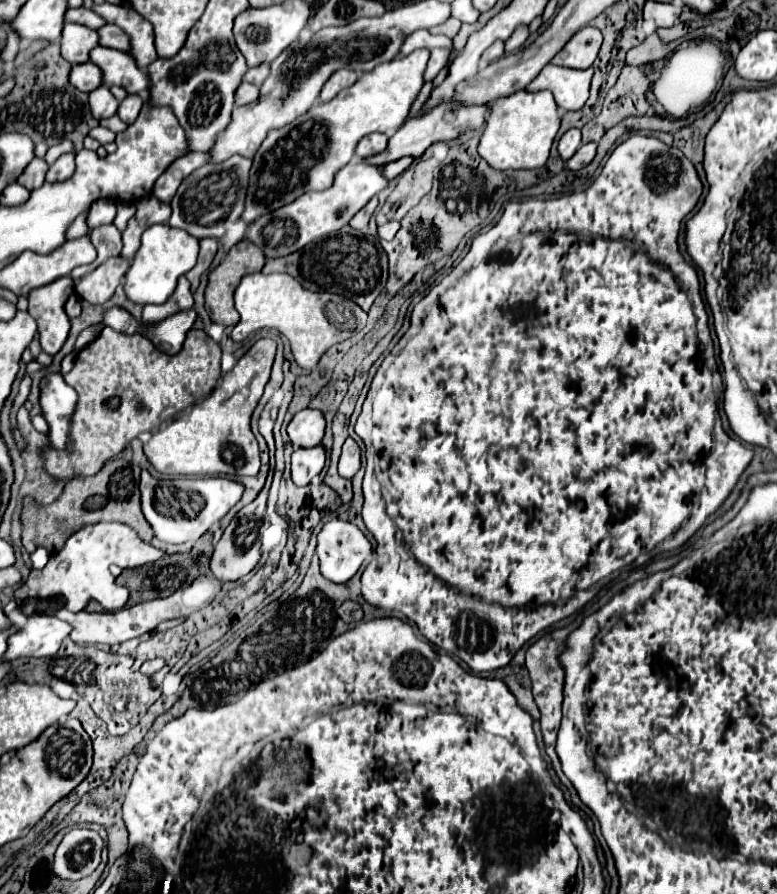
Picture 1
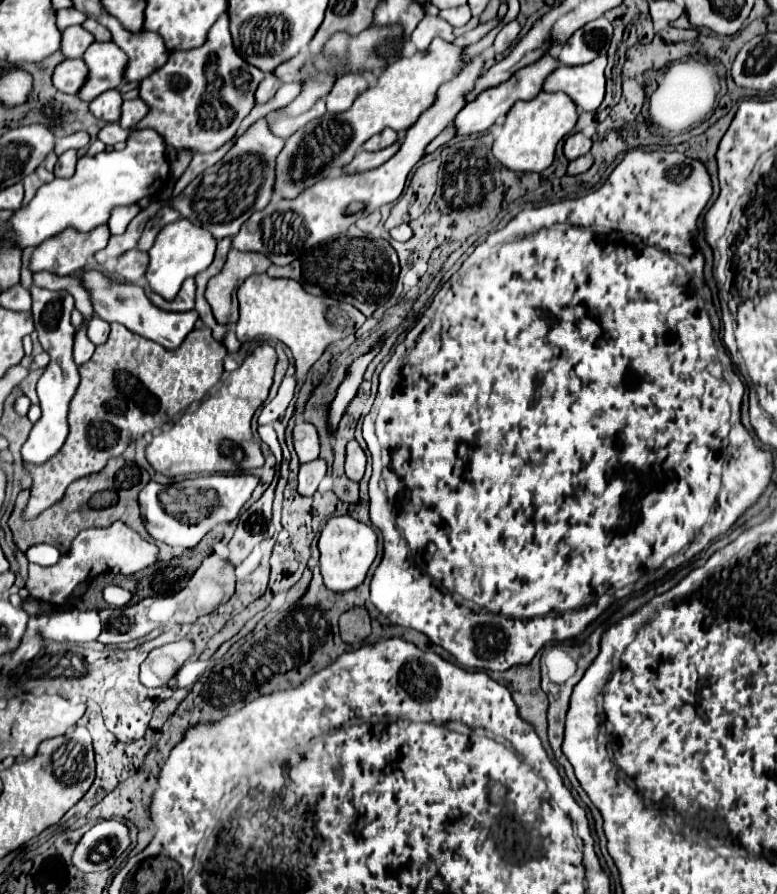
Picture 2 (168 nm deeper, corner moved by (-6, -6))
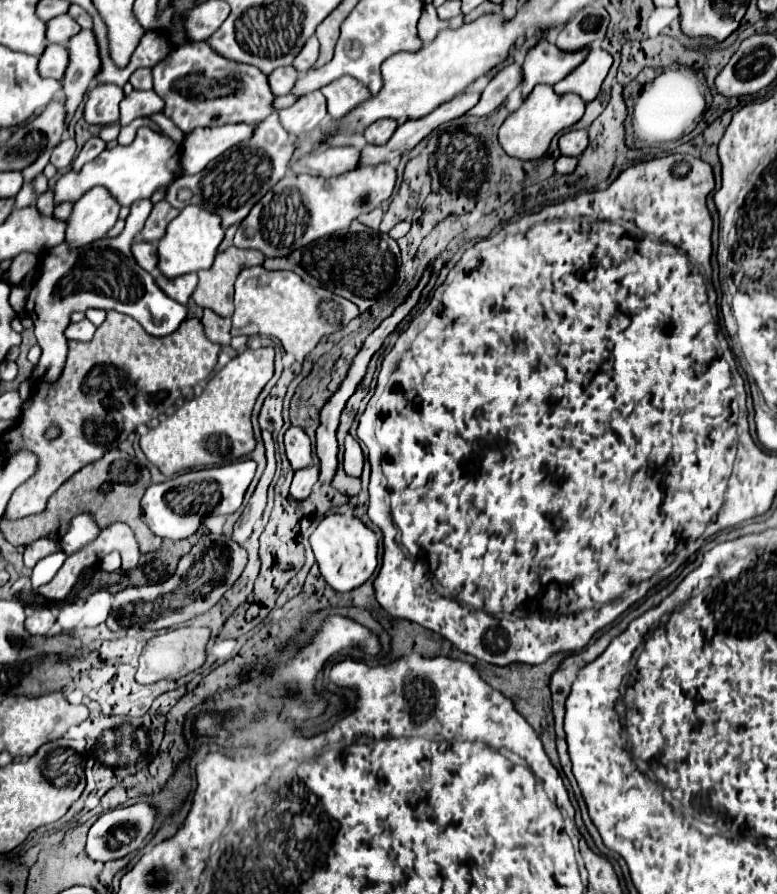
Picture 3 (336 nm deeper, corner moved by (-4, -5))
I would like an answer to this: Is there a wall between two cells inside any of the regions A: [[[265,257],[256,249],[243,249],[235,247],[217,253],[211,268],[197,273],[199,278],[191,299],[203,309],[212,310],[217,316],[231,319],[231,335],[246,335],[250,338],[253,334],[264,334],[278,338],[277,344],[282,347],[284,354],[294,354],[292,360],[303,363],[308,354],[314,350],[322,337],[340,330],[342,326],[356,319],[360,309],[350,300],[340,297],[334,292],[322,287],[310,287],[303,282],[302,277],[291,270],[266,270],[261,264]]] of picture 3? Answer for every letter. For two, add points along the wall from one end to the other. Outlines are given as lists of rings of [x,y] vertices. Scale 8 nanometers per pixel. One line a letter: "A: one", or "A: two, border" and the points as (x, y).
A: two, border (260, 265), (245, 267), (236, 276), (232, 296), (234, 308), (231, 317)

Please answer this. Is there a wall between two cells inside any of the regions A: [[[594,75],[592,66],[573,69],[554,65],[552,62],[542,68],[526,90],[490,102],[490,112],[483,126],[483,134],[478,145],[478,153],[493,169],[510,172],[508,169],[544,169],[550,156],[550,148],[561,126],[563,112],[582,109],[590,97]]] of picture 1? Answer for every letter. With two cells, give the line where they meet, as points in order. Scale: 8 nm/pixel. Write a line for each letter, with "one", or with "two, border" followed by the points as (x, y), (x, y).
A: two, border (526, 90), (548, 89), (562, 112)

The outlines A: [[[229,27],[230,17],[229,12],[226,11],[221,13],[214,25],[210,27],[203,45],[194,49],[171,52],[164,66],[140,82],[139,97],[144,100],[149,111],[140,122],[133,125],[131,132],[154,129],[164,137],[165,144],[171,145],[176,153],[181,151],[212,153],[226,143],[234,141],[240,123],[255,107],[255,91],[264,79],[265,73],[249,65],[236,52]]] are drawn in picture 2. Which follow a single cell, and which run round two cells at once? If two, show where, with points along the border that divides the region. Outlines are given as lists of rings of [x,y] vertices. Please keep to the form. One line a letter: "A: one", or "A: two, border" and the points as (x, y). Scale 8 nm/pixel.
A: one

